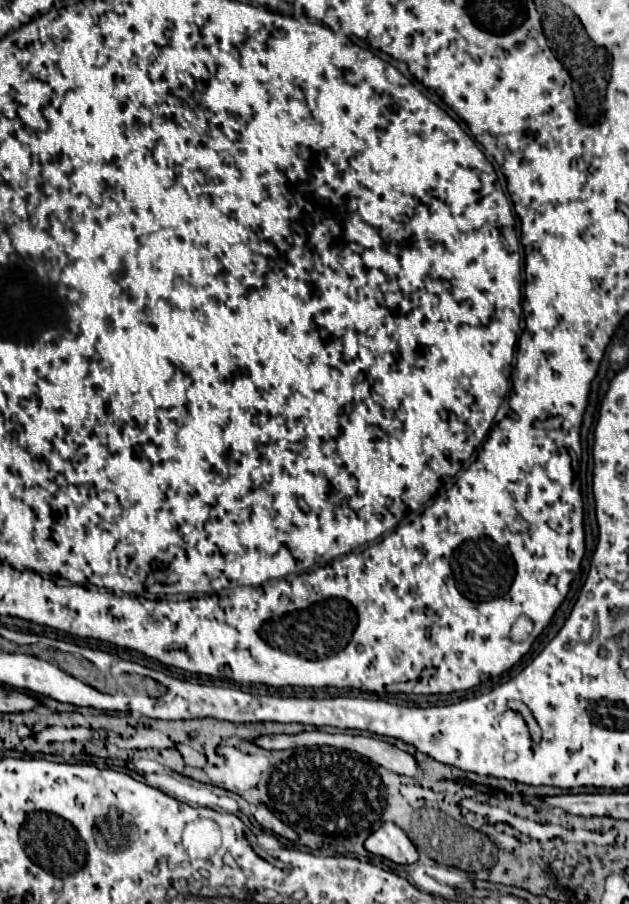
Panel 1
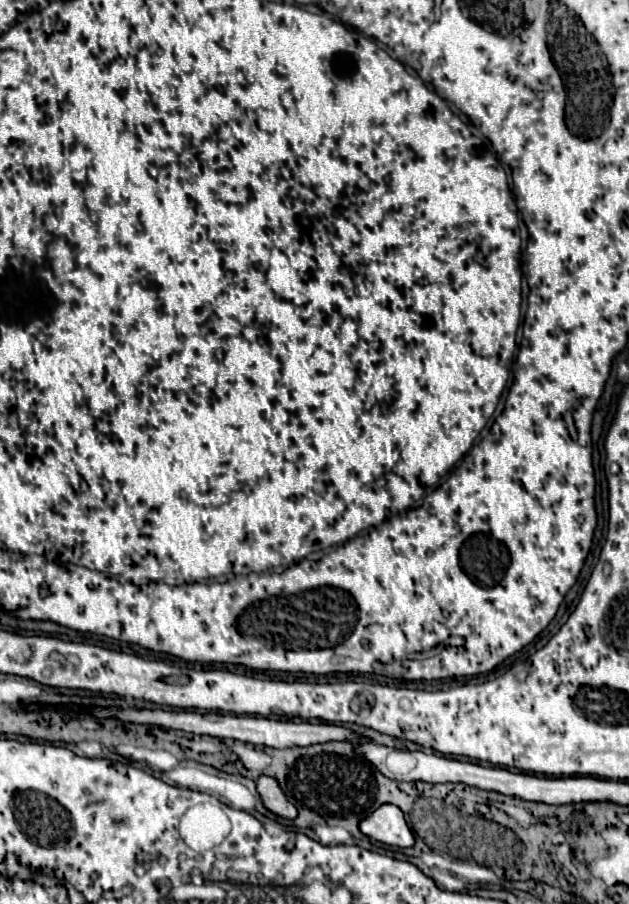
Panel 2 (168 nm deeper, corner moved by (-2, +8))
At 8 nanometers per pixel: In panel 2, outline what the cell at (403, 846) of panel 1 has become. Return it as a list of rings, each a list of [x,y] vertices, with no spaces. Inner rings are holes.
[[[384,804],[382,808],[374,810],[366,820],[360,822],[360,830],[368,838],[388,846],[398,846],[398,848],[414,846],[414,834],[410,832],[400,808],[392,804]]]

